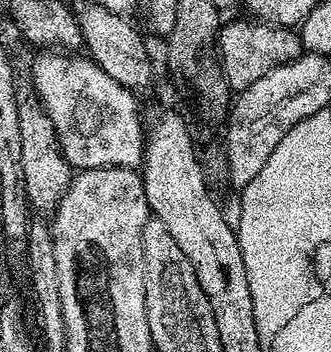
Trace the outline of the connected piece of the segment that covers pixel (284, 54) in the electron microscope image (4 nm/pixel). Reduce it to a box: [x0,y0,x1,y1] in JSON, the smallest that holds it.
[217,18,305,93]

